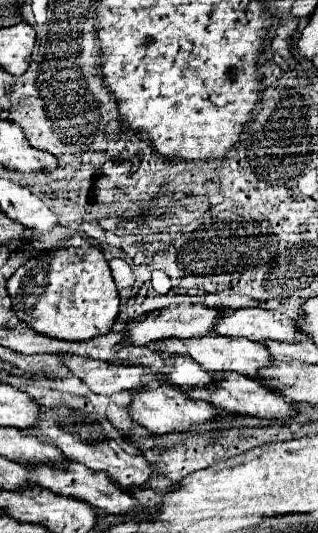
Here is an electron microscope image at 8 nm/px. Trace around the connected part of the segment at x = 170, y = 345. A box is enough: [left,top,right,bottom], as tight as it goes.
[150,335,272,379]

